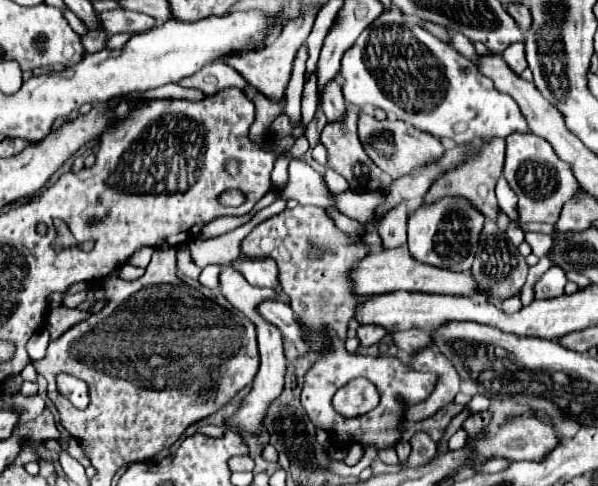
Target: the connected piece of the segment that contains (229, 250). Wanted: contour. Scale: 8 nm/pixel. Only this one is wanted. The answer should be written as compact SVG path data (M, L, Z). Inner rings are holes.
M276 199L272 205L268 205L266 209L258 211L246 225L230 231L230 233L224 233L220 237L214 237L214 239L194 239L190 241L190 257L192 261L198 265L198 267L206 267L206 265L226 265L226 263L232 263L234 259L240 257L240 241L260 223L260 221L266 221L268 217L276 215L276 213L282 213L286 209L286 199Z

